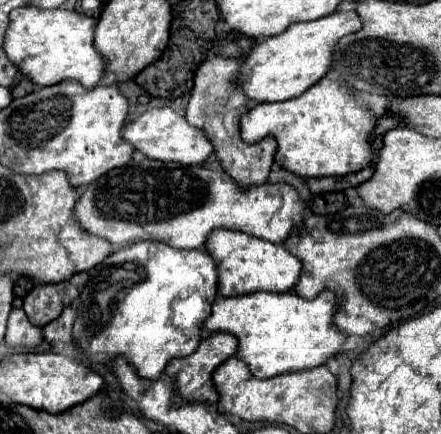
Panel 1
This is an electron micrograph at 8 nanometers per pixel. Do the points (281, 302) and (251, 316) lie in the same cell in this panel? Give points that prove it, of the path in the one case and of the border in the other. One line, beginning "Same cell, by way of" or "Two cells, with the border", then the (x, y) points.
Same cell, by way of (263, 328), (255, 324)

